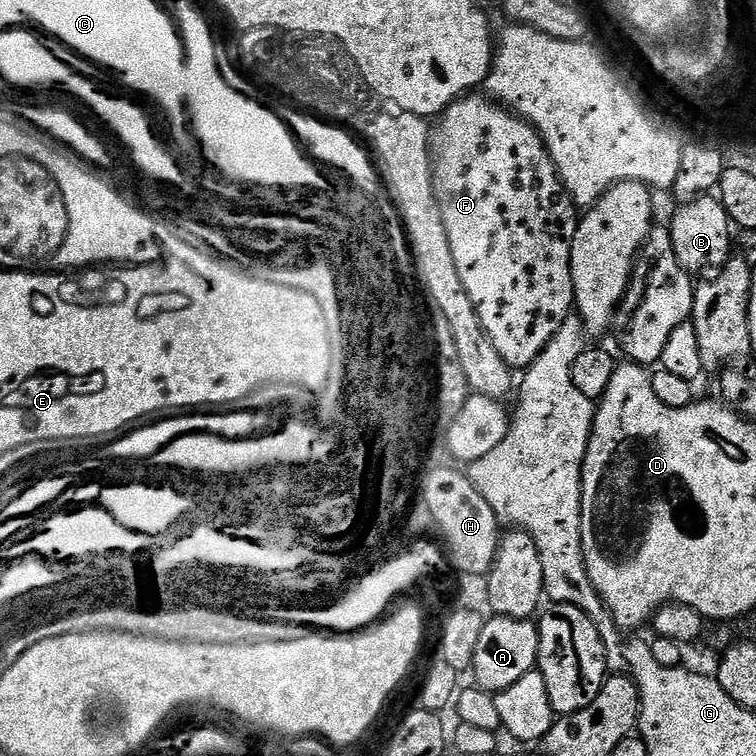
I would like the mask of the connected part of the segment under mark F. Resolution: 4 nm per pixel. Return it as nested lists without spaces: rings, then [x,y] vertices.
[[[469,94],[455,100],[452,105],[439,117],[438,123],[434,128],[434,139],[430,144],[432,153],[432,185],[436,188],[436,201],[440,204],[440,213],[442,214],[442,222],[446,226],[447,237],[450,238],[451,253],[454,254],[454,264],[458,266],[458,278],[462,278],[462,286],[466,290],[466,294],[470,294],[470,302],[474,302],[474,310],[478,314],[478,318],[482,322],[482,326],[486,330],[486,334],[490,338],[490,342],[494,342],[494,350],[498,350],[498,354],[502,354],[502,358],[508,363],[509,368],[513,370],[523,370],[529,368],[534,362],[534,358],[538,358],[538,354],[542,354],[542,350],[546,346],[546,342],[550,342],[550,338],[554,338],[554,334],[558,334],[562,322],[566,322],[569,316],[573,315],[574,305],[576,303],[576,295],[574,294],[574,282],[572,281],[572,243],[574,242],[574,234],[576,233],[576,225],[578,223],[578,209],[573,204],[572,199],[568,197],[568,191],[564,189],[564,184],[560,181],[560,174],[556,171],[554,162],[550,158],[548,148],[544,145],[544,139],[536,133],[535,128],[528,123],[527,120],[521,120],[519,116],[513,114],[509,109],[493,102],[487,95]]]

